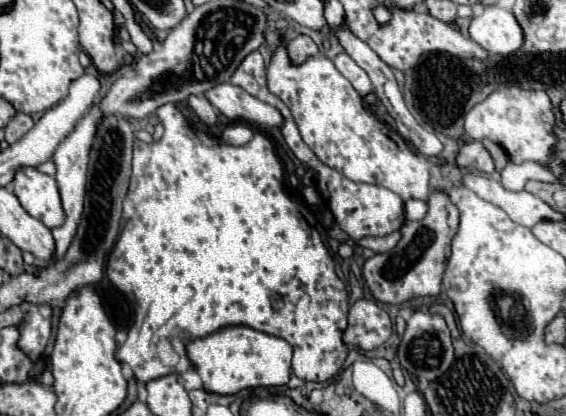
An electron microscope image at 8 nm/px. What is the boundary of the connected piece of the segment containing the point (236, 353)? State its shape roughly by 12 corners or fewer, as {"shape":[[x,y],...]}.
{"shape":[[248,326],[186,346],[204,388],[290,380],[292,346]]}

